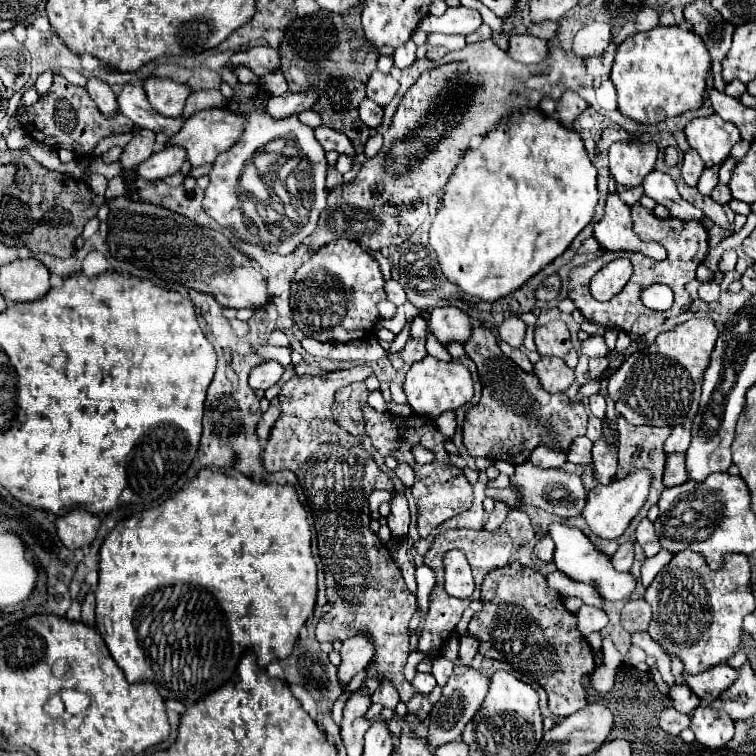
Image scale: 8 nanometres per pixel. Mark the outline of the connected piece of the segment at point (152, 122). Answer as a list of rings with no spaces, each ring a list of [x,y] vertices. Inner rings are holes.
[[[133,83],[123,85],[121,93],[117,93],[117,107],[119,113],[135,121],[137,127],[145,127],[155,133],[163,131],[169,137],[173,137],[173,133],[177,133],[183,127],[183,119],[165,119],[153,111],[141,85],[133,85]]]

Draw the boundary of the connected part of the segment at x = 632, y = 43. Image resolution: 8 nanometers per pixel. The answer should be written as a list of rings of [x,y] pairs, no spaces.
[[[657,25],[649,31],[635,33],[627,37],[621,45],[617,45],[615,61],[611,69],[611,81],[619,97],[619,111],[625,117],[631,117],[639,123],[659,123],[659,121],[665,121],[667,117],[675,117],[685,111],[699,109],[703,103],[707,71],[709,71],[709,51],[701,41],[701,37],[697,37],[697,33],[685,31],[677,25],[673,27]]]

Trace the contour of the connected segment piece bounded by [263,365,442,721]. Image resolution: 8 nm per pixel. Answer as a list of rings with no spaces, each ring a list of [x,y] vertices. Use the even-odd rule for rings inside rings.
[[[366,365],[343,371],[331,371],[327,375],[301,375],[289,379],[279,393],[281,417],[275,423],[269,443],[263,451],[263,465],[275,473],[291,469],[307,497],[307,505],[315,519],[319,557],[325,569],[325,595],[329,609],[321,615],[315,637],[319,643],[343,643],[357,633],[365,633],[375,647],[375,655],[369,661],[365,673],[379,683],[387,679],[407,705],[407,715],[425,719],[433,701],[441,697],[442,688],[436,686],[433,693],[419,695],[419,691],[405,681],[403,665],[409,649],[409,621],[415,613],[415,595],[407,589],[405,579],[395,565],[389,549],[369,529],[369,505],[367,497],[373,489],[391,489],[391,479],[375,465],[369,451],[341,429],[333,417],[331,407],[335,391],[349,383],[360,382],[374,372]],[[337,465],[337,493],[333,491],[333,475]]]

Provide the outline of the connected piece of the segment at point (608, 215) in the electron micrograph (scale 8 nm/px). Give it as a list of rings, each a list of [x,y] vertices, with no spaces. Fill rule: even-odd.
[[[617,193],[607,195],[605,213],[595,223],[595,239],[607,251],[643,251],[655,261],[663,261],[665,249],[657,243],[637,241],[637,235],[631,229],[629,205],[625,205]]]

